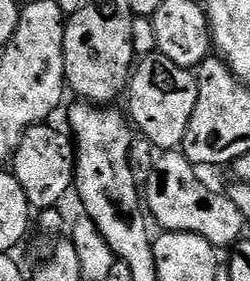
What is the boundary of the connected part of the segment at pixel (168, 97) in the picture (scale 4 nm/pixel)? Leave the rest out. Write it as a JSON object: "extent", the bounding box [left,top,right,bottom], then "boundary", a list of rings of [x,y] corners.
{"extent":[128,51,197,151],"boundary":[[[155,51],[135,64],[128,86],[129,97],[128,117],[133,128],[137,132],[139,129],[158,148],[158,151],[177,150],[184,139],[184,131],[188,131],[192,111],[196,111],[197,76],[184,67],[176,67],[172,59]]]}

